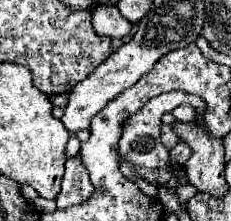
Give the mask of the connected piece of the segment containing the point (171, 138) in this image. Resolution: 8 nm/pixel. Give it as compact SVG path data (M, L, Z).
M163 124L162 125L162 129L161 129L161 141L163 142L164 146L168 150L171 150L178 143L181 142L180 138L173 131L172 127L170 127L170 125L167 125L167 124Z

